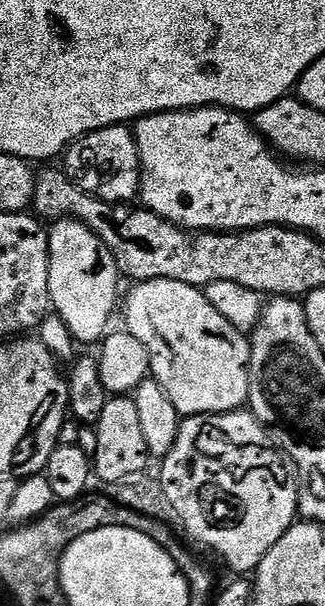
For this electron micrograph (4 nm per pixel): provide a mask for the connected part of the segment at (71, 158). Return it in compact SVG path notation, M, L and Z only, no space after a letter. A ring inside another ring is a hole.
M108 123L103 128L87 133L71 142L65 150L61 168L81 191L112 203L131 203L140 196L139 152L134 132L123 123Z

